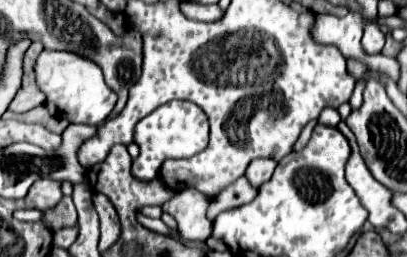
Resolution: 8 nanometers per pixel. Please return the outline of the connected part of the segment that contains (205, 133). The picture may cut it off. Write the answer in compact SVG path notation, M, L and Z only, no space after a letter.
M173 100L159 106L141 122L135 124L133 142L139 146L139 156L137 160L133 160L133 166L131 166L133 176L143 178L143 180L153 180L157 178L163 160L191 158L199 154L201 150L205 150L209 142L209 122L207 122L205 112L201 112L197 104L191 104L187 100Z

